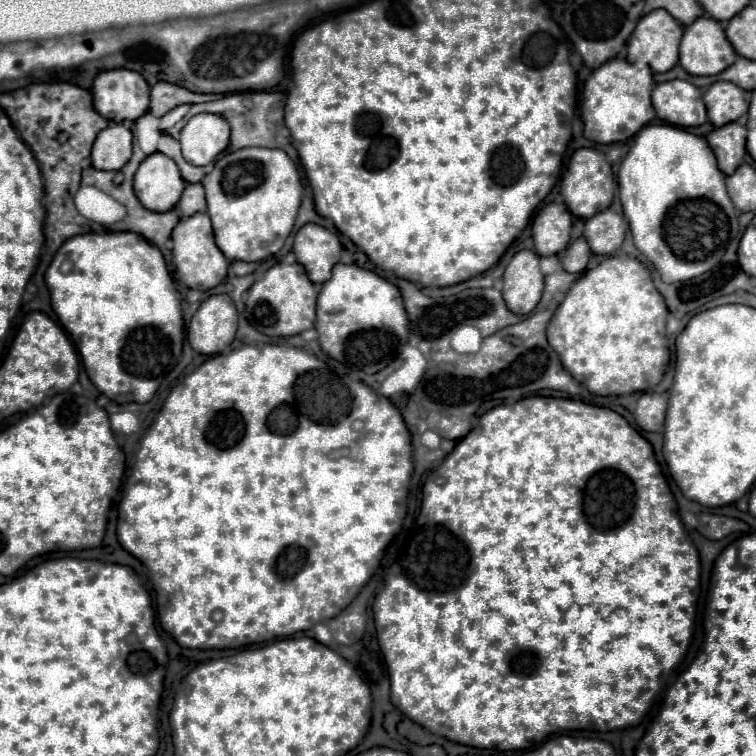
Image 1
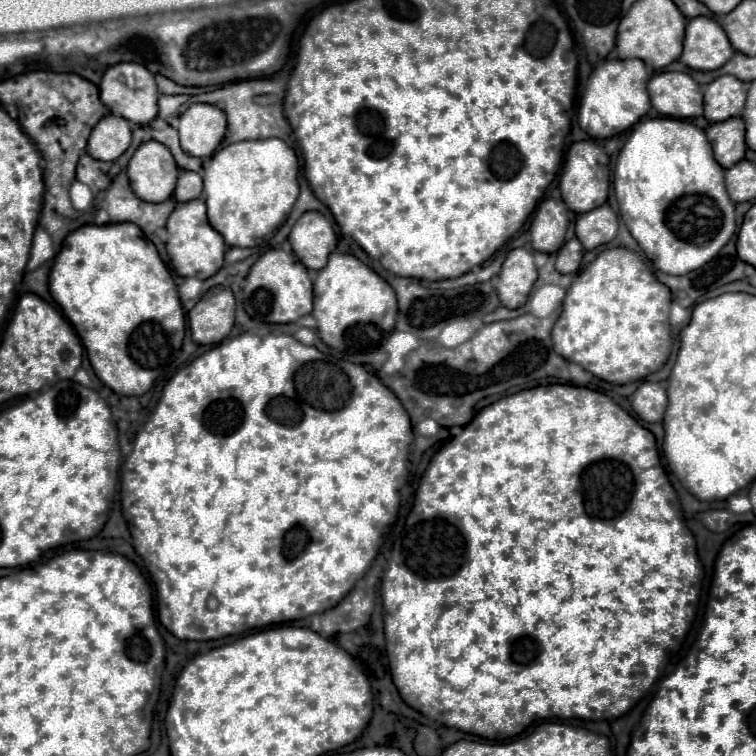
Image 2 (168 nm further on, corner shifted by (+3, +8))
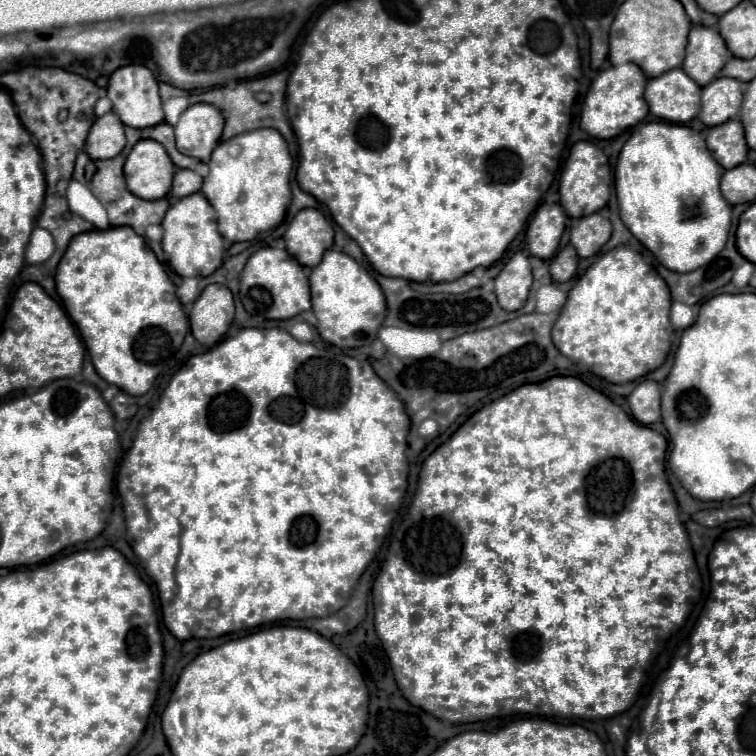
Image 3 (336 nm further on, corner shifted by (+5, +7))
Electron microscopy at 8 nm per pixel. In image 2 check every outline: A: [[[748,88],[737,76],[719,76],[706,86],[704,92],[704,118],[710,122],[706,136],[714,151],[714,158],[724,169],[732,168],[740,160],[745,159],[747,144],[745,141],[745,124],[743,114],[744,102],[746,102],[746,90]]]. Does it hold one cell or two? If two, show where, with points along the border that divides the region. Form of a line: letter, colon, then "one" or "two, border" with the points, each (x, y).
A: two, border (740, 117), (729, 117), (710, 123)

